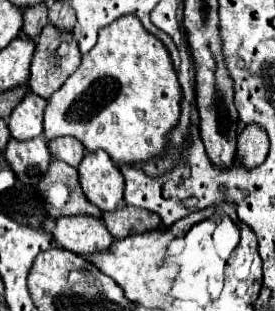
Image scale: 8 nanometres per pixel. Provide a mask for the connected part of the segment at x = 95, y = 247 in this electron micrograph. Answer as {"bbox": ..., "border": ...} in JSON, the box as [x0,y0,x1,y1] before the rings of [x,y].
{"bbox":[53,215,113,257],"border":[[[91,215],[59,217],[55,221],[53,237],[67,251],[73,251],[75,255],[83,255],[83,257],[95,251],[103,251],[113,243],[113,237],[107,231],[105,223]]]}

